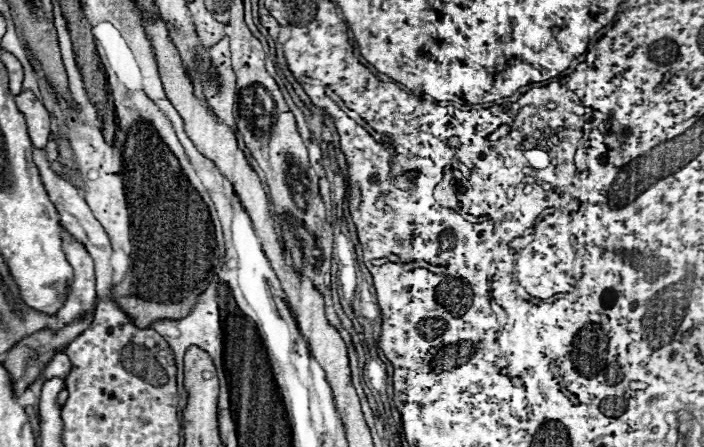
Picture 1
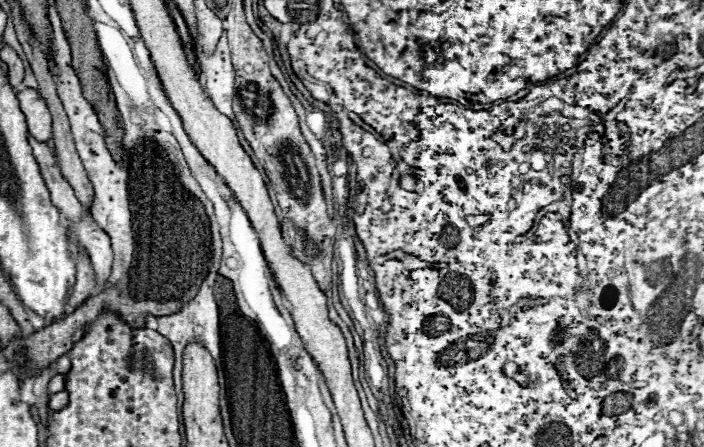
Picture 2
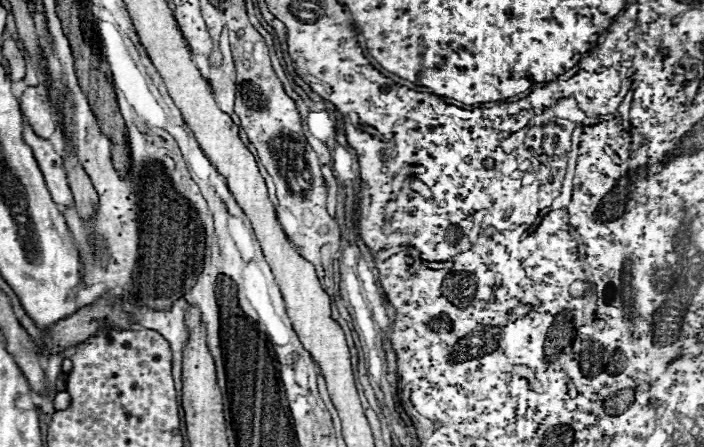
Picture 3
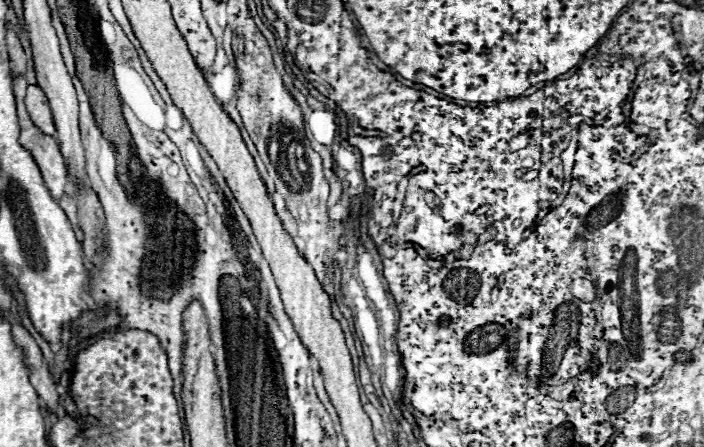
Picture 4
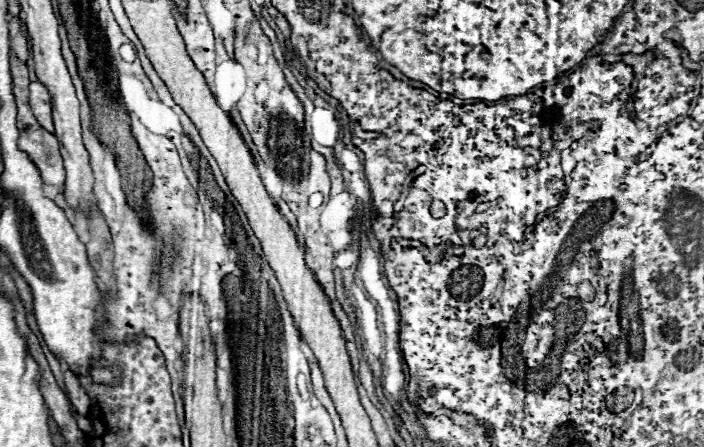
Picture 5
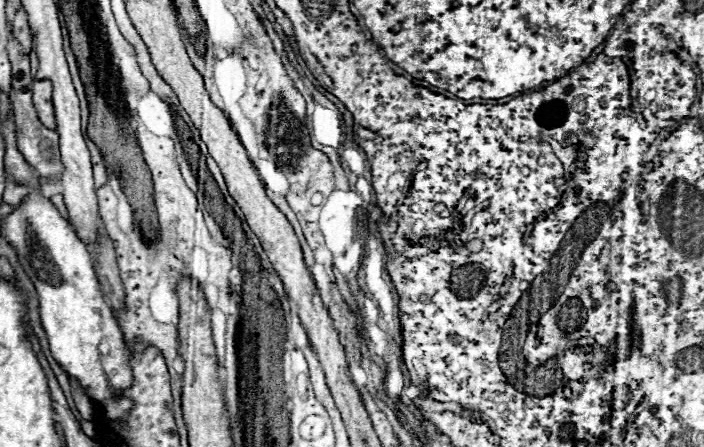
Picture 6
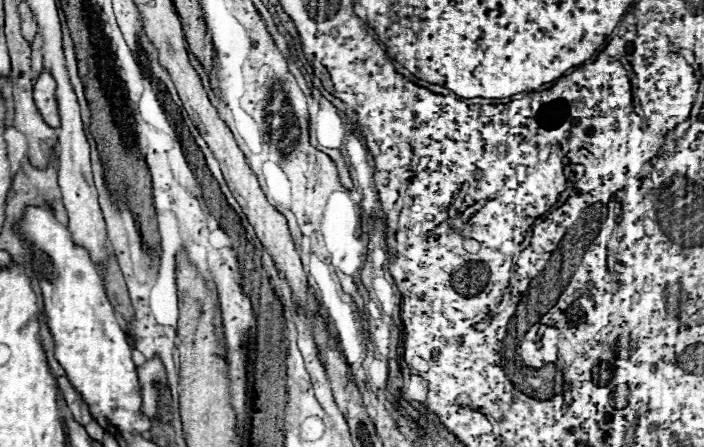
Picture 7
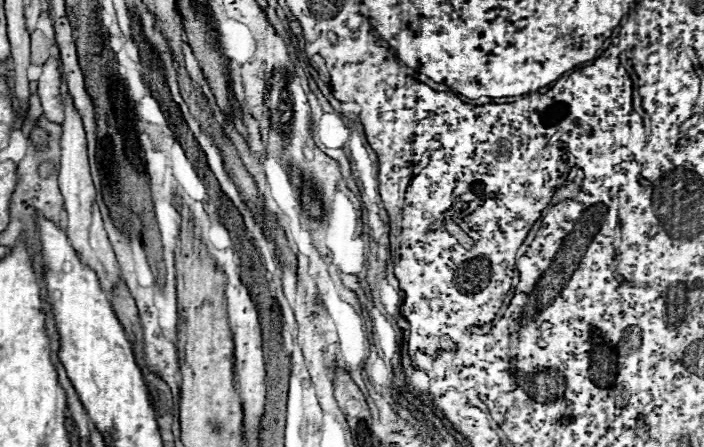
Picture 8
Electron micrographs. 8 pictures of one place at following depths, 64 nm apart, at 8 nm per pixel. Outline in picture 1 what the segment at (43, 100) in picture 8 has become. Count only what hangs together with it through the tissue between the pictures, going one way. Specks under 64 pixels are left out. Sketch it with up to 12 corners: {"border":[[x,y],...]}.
{"border":[[30,90],[20,92],[18,110],[26,116],[34,148],[44,148],[50,118],[42,100]]}

